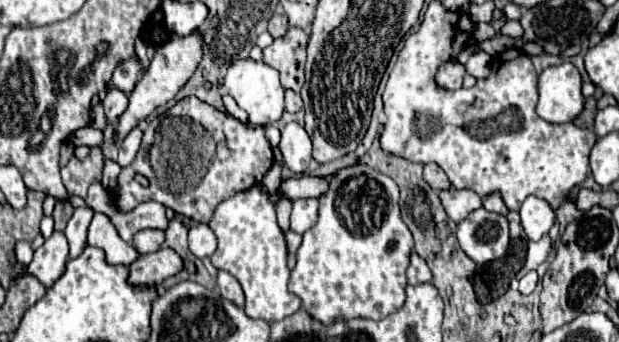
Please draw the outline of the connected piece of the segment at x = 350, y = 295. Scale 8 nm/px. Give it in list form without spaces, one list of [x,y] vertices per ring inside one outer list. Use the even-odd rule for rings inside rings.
[[[355,163],[335,171],[327,193],[319,197],[319,221],[303,233],[303,241],[297,249],[297,265],[289,279],[289,291],[295,293],[301,299],[303,309],[323,325],[349,321],[355,317],[383,319],[399,311],[403,305],[407,285],[405,271],[409,267],[411,251],[413,235],[405,227],[399,213],[397,183],[365,163]]]

